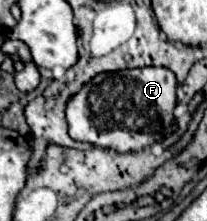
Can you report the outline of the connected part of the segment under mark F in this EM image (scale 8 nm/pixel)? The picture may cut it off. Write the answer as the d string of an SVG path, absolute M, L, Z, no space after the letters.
M149 66L97 74L67 102L65 118L69 124L69 136L117 152L135 152L159 142L177 128L173 118L173 108L177 104L175 88L175 74L167 68Z

